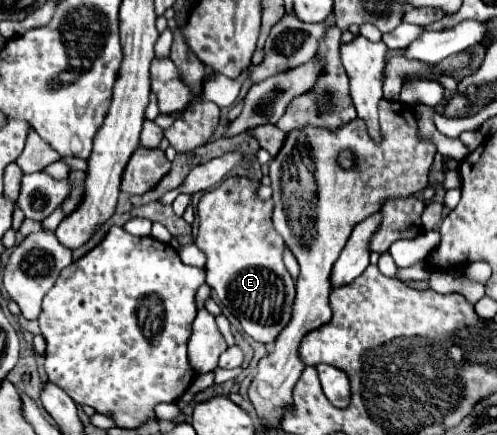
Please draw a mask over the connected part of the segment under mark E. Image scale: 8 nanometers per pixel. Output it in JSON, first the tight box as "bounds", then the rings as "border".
{"bounds":[196,177,294,343],"border":[[[228,177],[218,189],[204,193],[198,203],[200,229],[196,245],[206,253],[206,283],[238,317],[242,329],[260,343],[274,343],[292,317],[294,279],[282,261],[284,241],[272,225],[272,199],[258,197],[260,181]]]}

